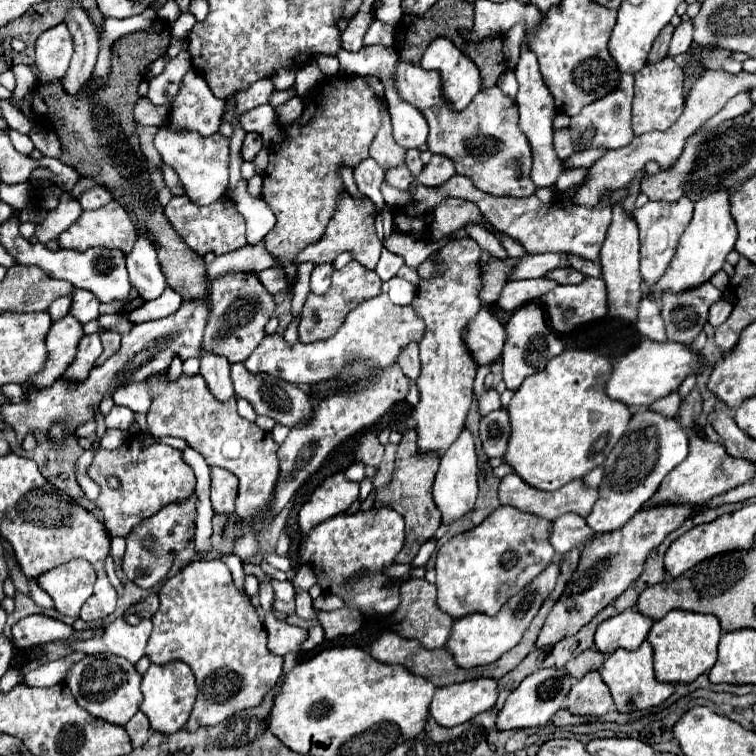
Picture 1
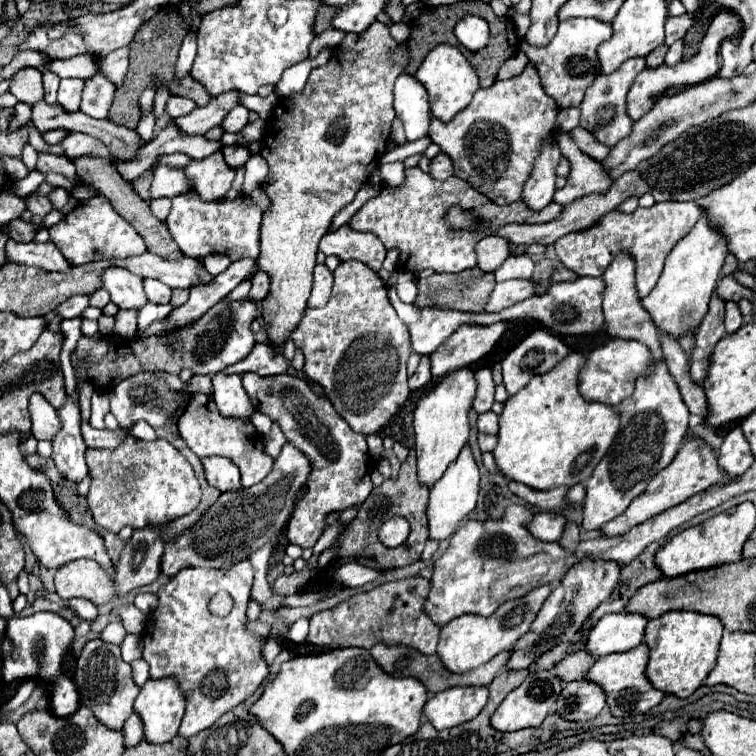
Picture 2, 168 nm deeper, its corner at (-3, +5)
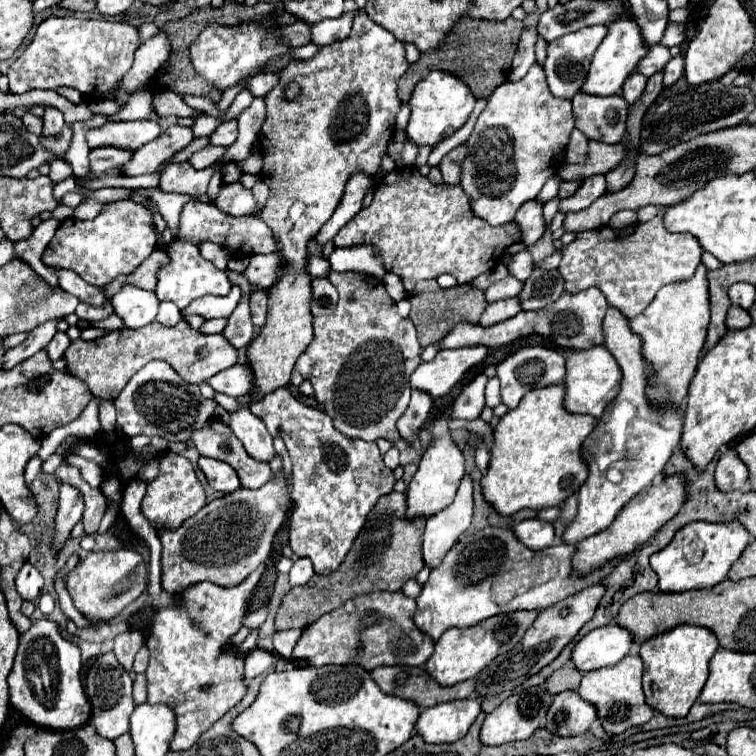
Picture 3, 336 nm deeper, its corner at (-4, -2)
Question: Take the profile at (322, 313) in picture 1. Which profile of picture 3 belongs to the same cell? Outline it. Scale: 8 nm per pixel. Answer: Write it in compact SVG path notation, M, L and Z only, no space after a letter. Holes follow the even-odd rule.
M331 271L327 279L339 291L337 309L331 315L317 317L313 321L315 337L307 351L297 359L295 369L315 387L315 399L323 405L325 413L333 419L337 431L351 439L375 441L385 437L389 441L399 439L399 431L395 427L397 419L405 413L409 405L409 377L421 363L421 345L415 335L415 327L411 319L403 319L397 313L397 303L383 289L385 285L363 273L337 273Z

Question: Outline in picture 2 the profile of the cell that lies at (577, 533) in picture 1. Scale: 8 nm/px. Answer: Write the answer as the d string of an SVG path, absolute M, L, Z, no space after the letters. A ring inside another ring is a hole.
M538 512L538 516L534 516L534 520L530 522L530 532L544 542L558 542L564 534L566 528L566 516L564 514L556 514L556 512Z

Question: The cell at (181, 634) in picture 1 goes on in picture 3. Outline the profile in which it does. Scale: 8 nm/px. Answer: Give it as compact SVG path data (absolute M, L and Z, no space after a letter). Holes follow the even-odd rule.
M259 565L243 583L221 587L215 583L197 583L183 591L179 607L161 609L151 627L147 647L151 653L147 677L147 701L169 705L175 711L175 735L171 751L185 751L217 719L235 707L245 695L243 655L229 651L229 639L241 629L251 591L261 579L265 565Z

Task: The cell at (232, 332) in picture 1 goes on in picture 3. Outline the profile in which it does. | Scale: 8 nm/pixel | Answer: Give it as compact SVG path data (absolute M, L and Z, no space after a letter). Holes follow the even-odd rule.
M183 319L175 327L163 327L161 323L151 323L143 329L131 331L131 329L119 329L111 331L105 337L99 337L95 341L71 341L65 355L65 371L69 375L75 375L91 387L93 395L105 401L117 399L117 395L123 391L123 387L129 383L129 379L149 361L161 359L167 361L179 377L183 377L187 383L203 383L209 381L219 371L231 367L237 363L237 351L231 347L231 343L221 335L201 335L197 329L189 327Z

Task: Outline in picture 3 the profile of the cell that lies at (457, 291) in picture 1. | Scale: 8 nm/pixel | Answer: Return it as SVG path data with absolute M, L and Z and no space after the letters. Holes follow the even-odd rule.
M449 409L431 425L431 433L433 433L433 443L431 447L425 451L421 463L419 463L419 471L415 473L415 477L409 481L407 485L407 519L417 519L417 517L431 517L437 515L439 511L443 511L443 507L449 507L455 499L457 487L465 475L463 471L463 455L459 451L459 447L453 443L447 421L449 421Z

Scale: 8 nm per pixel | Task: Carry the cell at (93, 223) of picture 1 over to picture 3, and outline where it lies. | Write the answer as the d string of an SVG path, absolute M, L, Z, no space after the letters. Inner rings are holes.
M115 201L91 221L65 219L47 249L43 251L43 263L49 267L75 271L91 285L105 287L119 275L133 273L157 247L157 229L149 209L135 201Z

